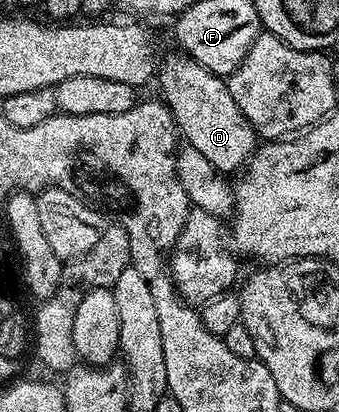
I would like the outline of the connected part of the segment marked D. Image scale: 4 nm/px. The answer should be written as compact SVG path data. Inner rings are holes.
M185 56L170 58L166 63L159 65L156 70L156 82L162 85L161 101L166 103L166 107L174 113L174 124L178 128L178 133L184 139L185 145L196 148L196 152L201 152L206 159L212 160L212 164L217 170L221 170L223 175L230 176L230 173L241 171L249 163L250 158L259 145L259 135L255 134L254 126L240 112L236 100L232 100L232 92L228 92L226 78L208 72L196 60Z

